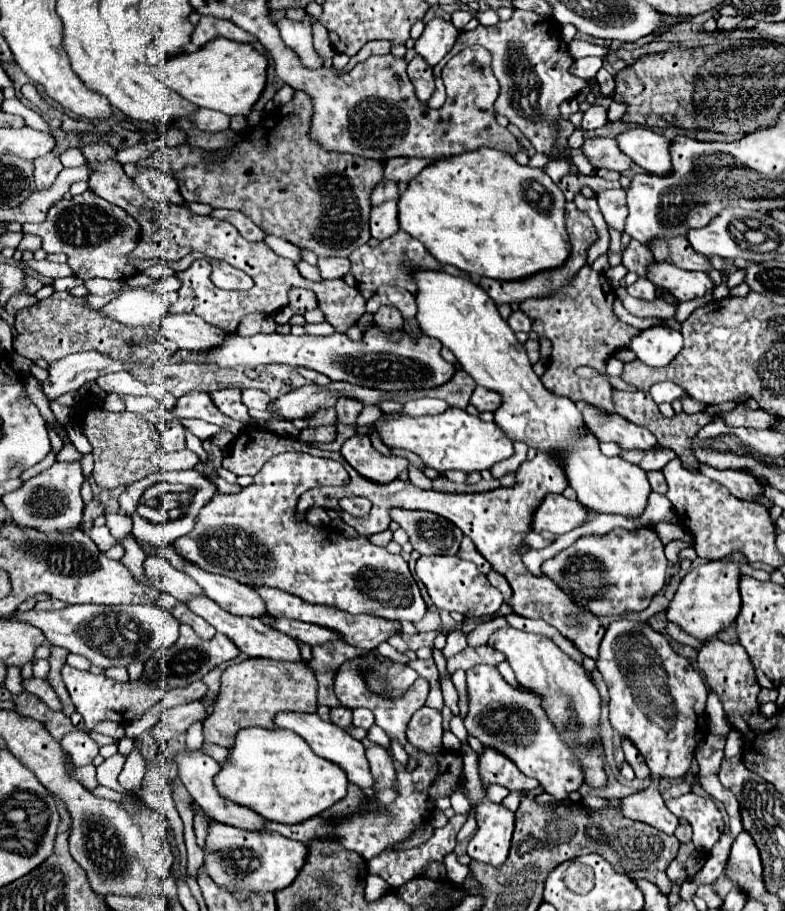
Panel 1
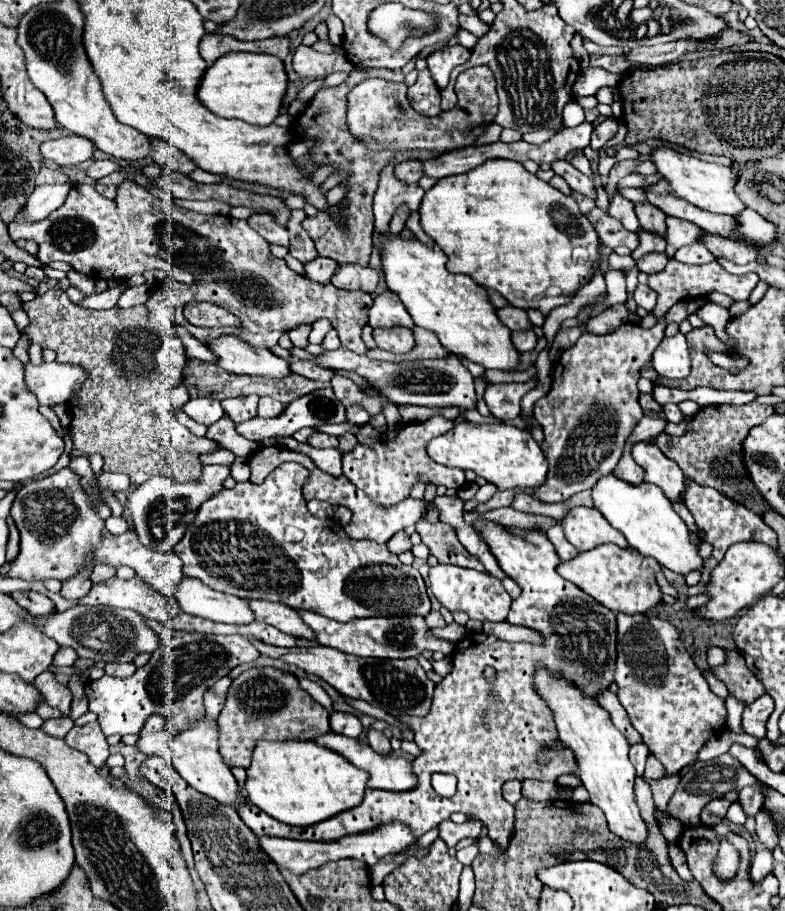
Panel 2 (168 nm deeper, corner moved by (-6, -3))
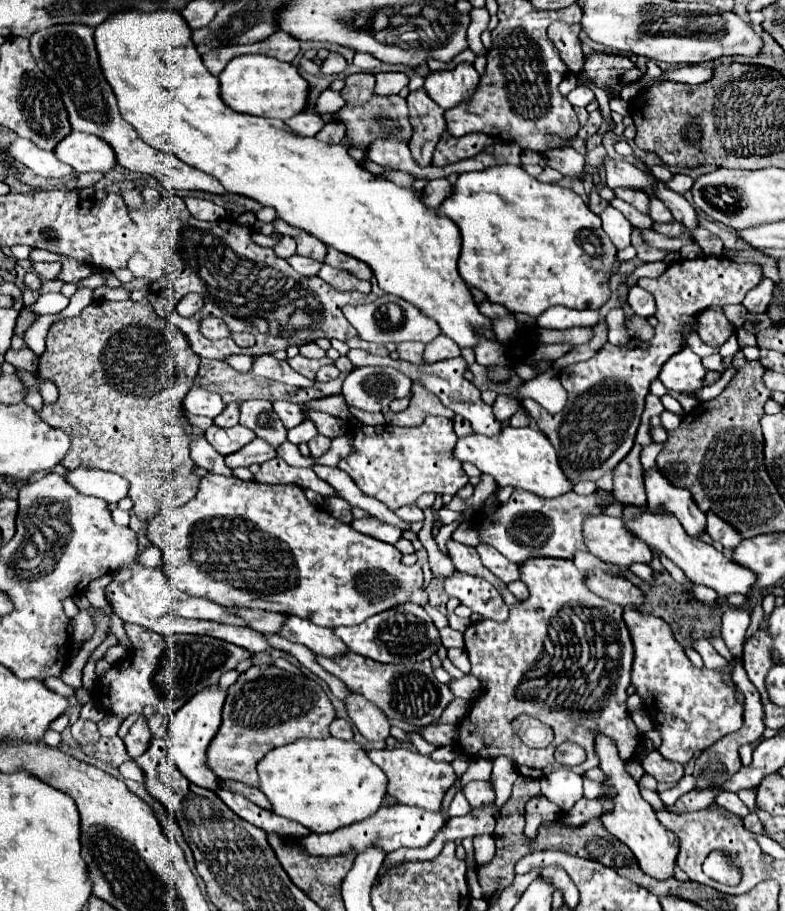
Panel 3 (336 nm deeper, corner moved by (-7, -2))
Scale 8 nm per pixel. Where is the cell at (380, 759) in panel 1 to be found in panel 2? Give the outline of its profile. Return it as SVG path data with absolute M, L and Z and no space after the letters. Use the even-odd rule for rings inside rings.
M368 728L366 738L368 738L368 744L374 748L374 752L382 752L382 756L388 756L392 752L390 740L382 732L376 732L376 730L370 730Z

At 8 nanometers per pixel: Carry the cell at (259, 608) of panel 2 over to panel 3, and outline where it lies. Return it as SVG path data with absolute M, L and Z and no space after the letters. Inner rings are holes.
M287 615L287 621L279 635L293 643L309 647L315 655L321 657L341 657L347 653L347 645L341 639L337 639L333 629L313 625L309 619L301 619L295 615Z

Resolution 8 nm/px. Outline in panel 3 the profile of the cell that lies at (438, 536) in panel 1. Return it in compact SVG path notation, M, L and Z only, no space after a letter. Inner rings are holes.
M449 539L447 541L447 549L449 549L451 561L453 561L453 565L455 565L457 571L483 577L485 581L489 581L503 595L503 601L507 605L519 605L519 599L509 593L507 585L499 577L495 577L487 567L483 567L483 563L481 563L481 559L479 559L479 555L477 555L477 551L473 547L467 547L467 545L461 545L461 543Z

